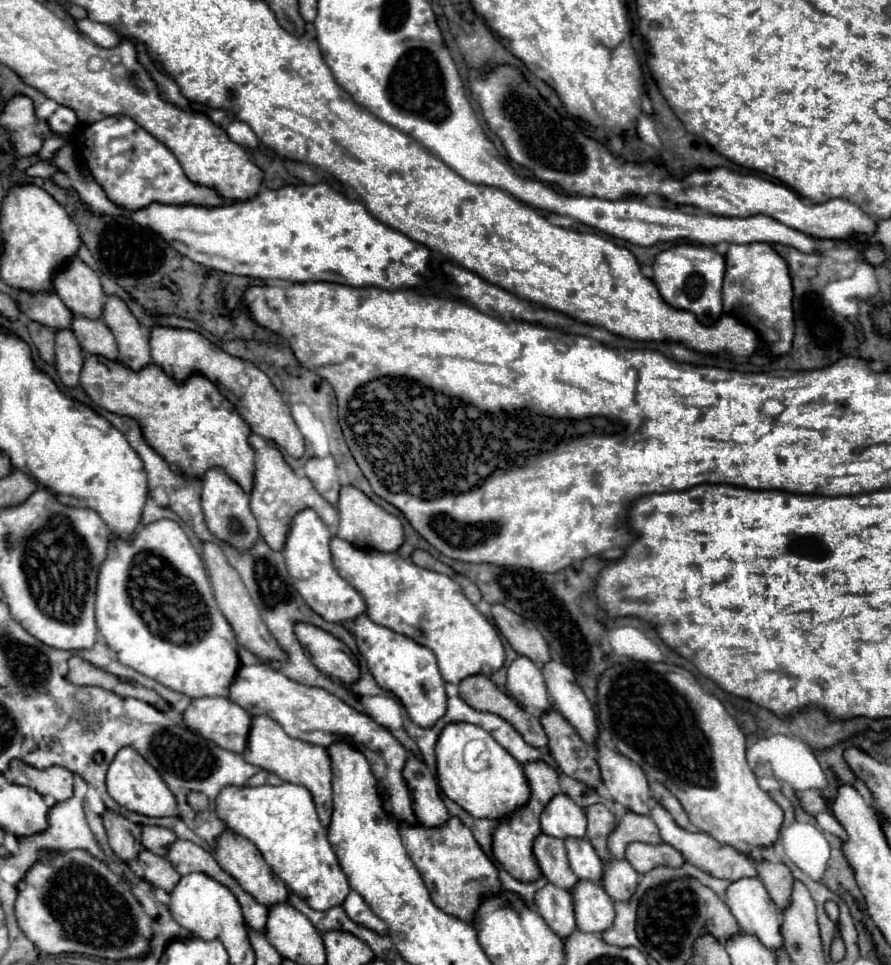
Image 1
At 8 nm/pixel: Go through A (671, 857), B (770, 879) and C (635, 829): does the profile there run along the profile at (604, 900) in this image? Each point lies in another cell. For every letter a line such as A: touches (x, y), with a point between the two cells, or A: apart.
A: apart
B: apart
C: apart

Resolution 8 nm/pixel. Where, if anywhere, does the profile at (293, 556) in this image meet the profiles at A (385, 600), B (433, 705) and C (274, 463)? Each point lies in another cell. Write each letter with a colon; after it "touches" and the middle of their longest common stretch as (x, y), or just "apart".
A: touches (343, 577)
B: touches (357, 617)
C: touches (301, 511)

